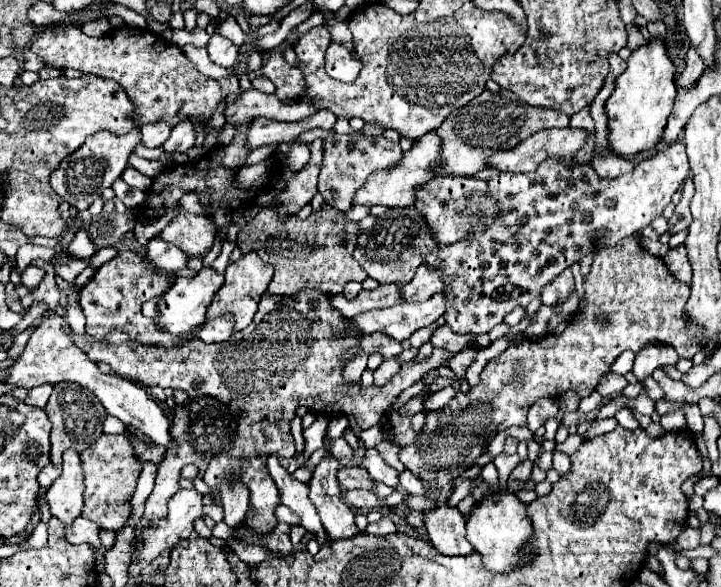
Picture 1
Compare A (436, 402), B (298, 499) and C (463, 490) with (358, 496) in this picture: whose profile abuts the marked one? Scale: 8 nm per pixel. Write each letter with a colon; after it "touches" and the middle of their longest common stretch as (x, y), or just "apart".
A: apart
B: apart
C: apart

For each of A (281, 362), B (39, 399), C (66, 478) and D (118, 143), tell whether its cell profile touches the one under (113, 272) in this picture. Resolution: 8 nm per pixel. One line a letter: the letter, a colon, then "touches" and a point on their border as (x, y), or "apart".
A: touches (134, 340)
B: apart
C: apart
D: apart

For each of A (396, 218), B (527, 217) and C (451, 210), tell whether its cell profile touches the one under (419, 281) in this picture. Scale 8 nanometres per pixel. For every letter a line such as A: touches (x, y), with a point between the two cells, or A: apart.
A: touches (413, 275)
B: touches (439, 274)
C: apart

